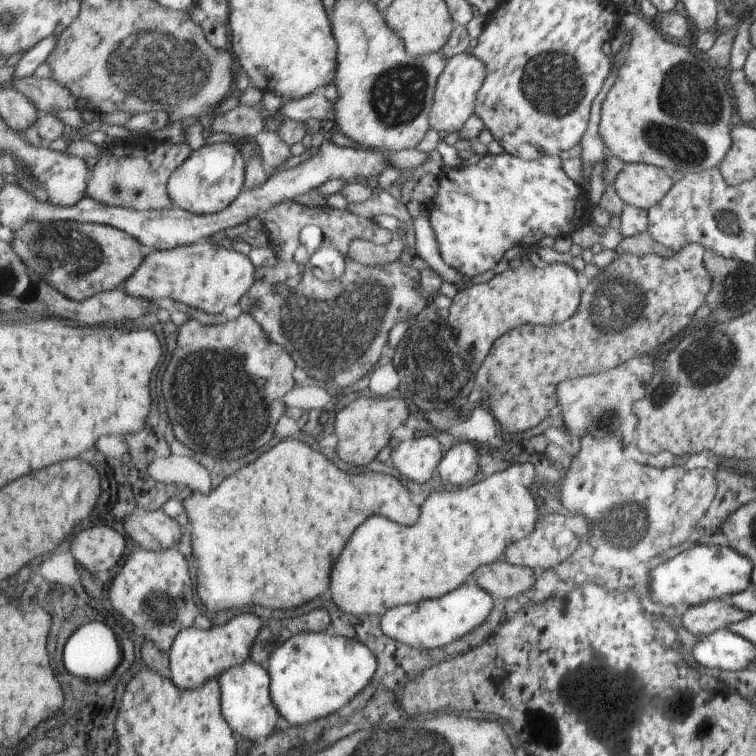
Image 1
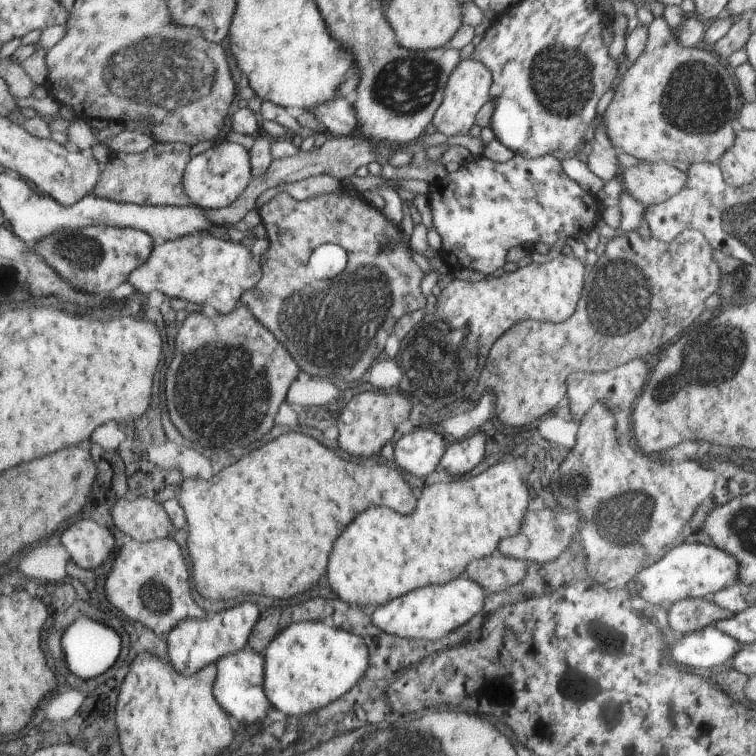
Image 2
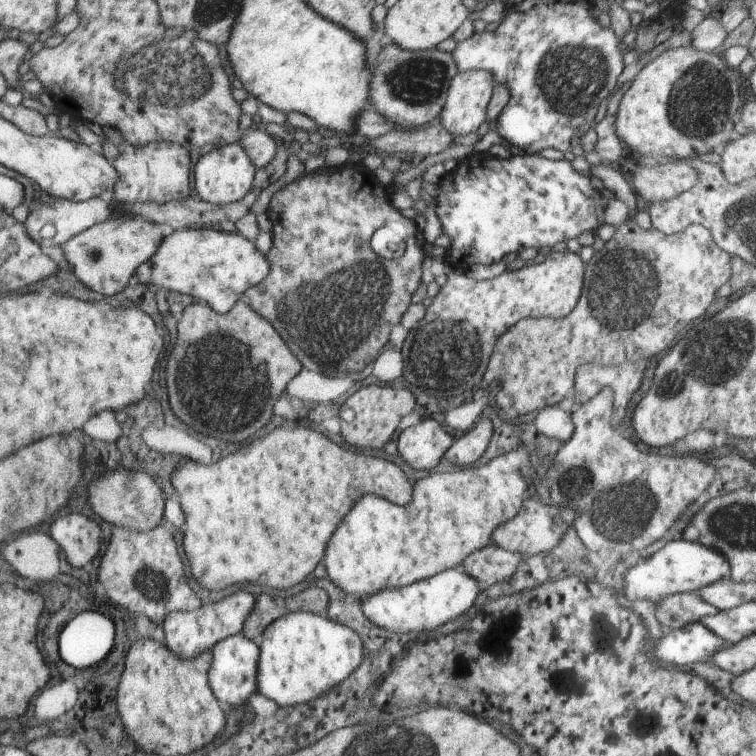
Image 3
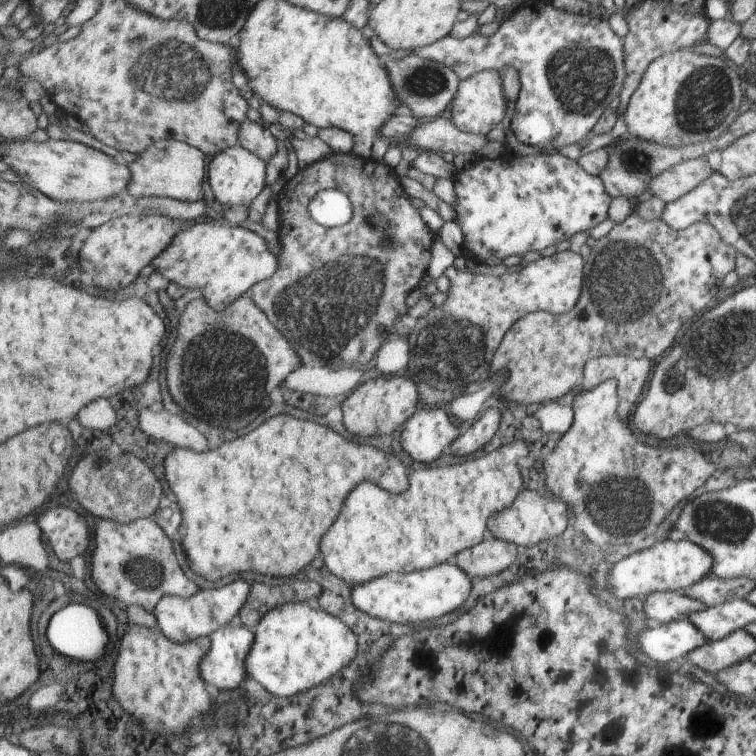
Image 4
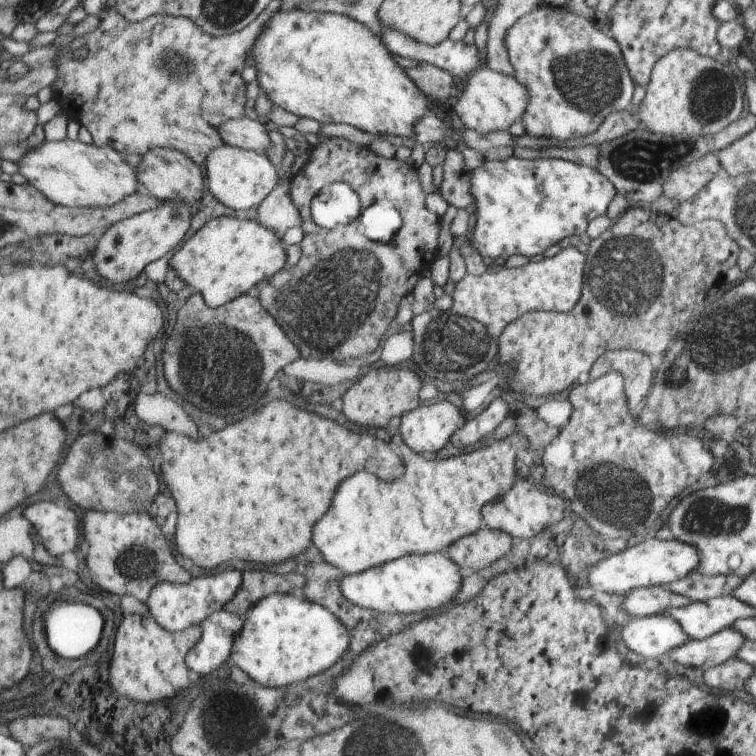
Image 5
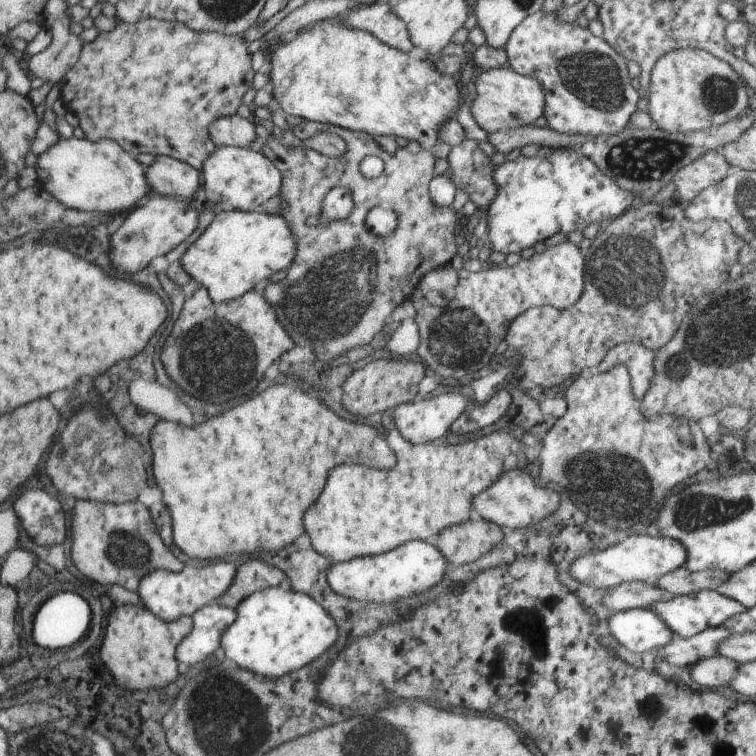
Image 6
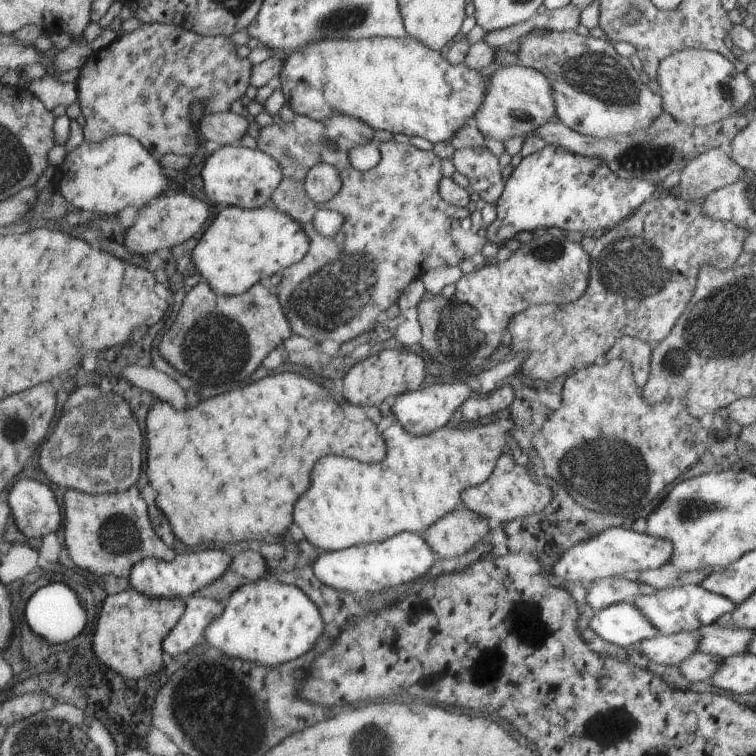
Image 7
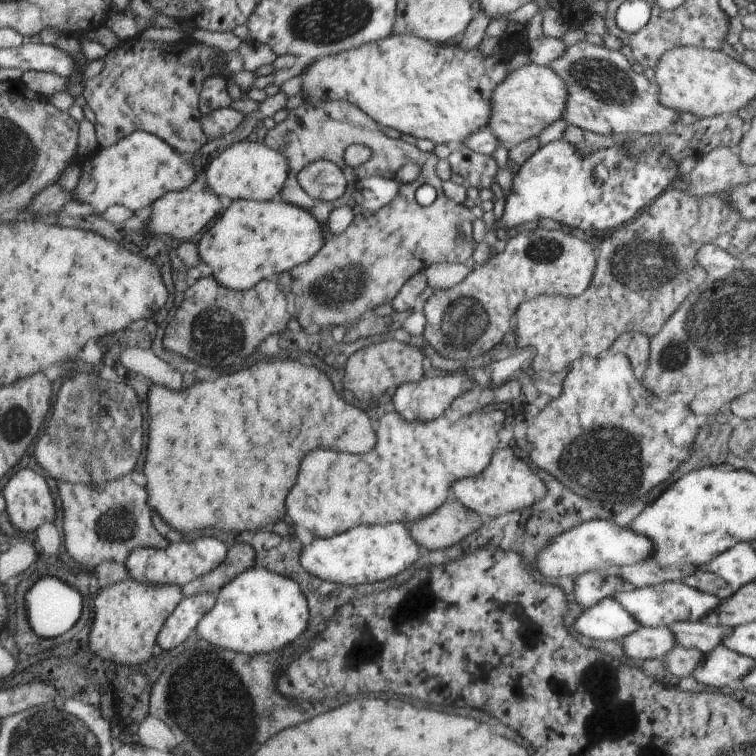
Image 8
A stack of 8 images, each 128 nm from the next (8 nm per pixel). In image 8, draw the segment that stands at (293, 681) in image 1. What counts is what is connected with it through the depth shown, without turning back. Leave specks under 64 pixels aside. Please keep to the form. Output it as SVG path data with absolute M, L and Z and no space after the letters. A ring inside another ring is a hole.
M255 566L242 572L232 582L228 582L216 596L217 605L202 617L198 630L204 641L213 642L214 646L247 655L278 653L289 645L297 644L297 640L308 628L310 610L300 585L285 575L266 570L266 567Z

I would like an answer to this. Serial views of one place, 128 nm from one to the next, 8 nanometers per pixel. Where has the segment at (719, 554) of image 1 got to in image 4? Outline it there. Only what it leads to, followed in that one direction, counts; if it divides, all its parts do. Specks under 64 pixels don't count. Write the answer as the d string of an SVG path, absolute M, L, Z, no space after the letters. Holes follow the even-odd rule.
M666 539L657 545L650 546L650 550L638 551L630 558L623 558L610 570L610 590L618 594L618 598L639 598L645 601L650 594L666 591L684 591L689 586L696 585L702 578L712 573L715 559L704 547L697 543L684 540L673 541Z

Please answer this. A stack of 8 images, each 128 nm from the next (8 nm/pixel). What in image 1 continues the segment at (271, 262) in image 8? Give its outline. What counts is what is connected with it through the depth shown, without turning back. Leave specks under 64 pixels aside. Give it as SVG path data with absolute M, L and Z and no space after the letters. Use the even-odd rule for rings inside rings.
M200 242L150 253L145 264L126 282L126 292L148 300L170 298L208 314L220 314L236 304L252 284L255 284L254 264L246 254Z

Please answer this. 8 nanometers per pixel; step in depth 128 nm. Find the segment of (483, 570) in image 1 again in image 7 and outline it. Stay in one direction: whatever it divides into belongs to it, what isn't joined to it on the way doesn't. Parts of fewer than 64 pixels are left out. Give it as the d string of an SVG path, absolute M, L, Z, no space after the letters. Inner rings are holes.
M462 506L458 510L453 510L452 513L446 514L436 524L430 526L424 534L421 534L423 538L429 543L429 546L438 553L439 558L458 558L463 554L474 549L479 543L478 540L482 540L484 536L488 534L488 522L486 517L478 516L474 511L471 511L468 507Z

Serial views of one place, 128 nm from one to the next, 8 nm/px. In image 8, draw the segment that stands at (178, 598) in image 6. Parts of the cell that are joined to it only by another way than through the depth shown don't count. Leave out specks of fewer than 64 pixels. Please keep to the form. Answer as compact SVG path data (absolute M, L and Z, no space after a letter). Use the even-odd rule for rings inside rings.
M202 536L192 542L184 540L172 543L168 550L138 548L129 558L127 567L131 576L140 582L158 584L158 586L163 584L185 587L198 578L205 577L212 570L216 570L226 560L226 550L228 548L224 546L224 542L210 536Z

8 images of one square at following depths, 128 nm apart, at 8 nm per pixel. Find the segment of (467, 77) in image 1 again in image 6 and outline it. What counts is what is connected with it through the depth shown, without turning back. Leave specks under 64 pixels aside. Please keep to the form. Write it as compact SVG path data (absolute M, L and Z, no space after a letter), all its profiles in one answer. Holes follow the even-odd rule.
M508 65L484 70L474 85L476 98L473 100L470 112L476 124L487 134L530 126L535 120L544 116L544 92L538 79L522 76Z

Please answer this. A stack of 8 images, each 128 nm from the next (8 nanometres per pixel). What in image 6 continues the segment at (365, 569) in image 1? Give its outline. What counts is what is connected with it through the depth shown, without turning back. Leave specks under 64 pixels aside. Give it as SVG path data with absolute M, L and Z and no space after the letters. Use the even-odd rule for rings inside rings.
M396 426L390 434L387 433L387 437L394 442L394 450L398 450L398 466L394 466L394 470L374 470L358 464L338 466L338 470L334 470L334 478L330 478L330 486L326 486L326 494L322 494L322 502L318 502L318 506L310 506L310 514L306 514L306 533L313 549L332 564L386 554L412 540L434 542L450 526L468 522L472 500L493 482L498 482L504 458L510 454L510 436L506 434L506 428L480 436L478 444L476 440L466 440L464 444L434 441L412 446Z

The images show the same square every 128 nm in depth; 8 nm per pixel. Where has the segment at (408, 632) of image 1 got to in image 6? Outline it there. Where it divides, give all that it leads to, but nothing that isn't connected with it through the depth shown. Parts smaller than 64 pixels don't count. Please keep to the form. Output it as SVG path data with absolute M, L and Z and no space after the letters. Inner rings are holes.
M412 540L386 554L364 556L364 558L354 558L350 562L331 564L328 581L335 592L346 598L367 602L369 605L385 604L420 590L428 590L434 584L442 582L449 565L445 555L438 550L434 542Z

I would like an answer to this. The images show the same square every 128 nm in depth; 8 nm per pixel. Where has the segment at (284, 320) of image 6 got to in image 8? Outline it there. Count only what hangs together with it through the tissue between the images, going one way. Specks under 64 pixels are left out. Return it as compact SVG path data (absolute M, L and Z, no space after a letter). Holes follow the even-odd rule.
M334 101L322 105L320 109L305 103L300 108L292 110L283 124L269 131L263 143L268 148L276 148L288 160L288 178L280 190L279 197L287 204L301 206L311 211L325 225L328 216L334 208L350 206L354 218L344 232L327 234L325 245L306 261L294 269L290 269L291 292L295 296L294 320L306 331L313 322L316 324L346 324L346 314L343 305L355 298L386 298L394 300L409 278L428 266L438 263L464 263L474 250L472 238L460 234L462 210L464 205L448 200L442 182L436 176L434 168L438 158L434 152L418 152L416 145L402 140L390 140L378 126L379 122L366 114L361 107L347 101ZM354 144L368 146L372 150L372 158L366 164L353 169L346 164L346 150ZM325 158L334 162L347 178L346 192L333 201L314 200L310 198L298 182L298 173L304 166ZM416 162L420 164L421 172L415 185L399 193L388 206L370 212L354 202L356 182L368 176L394 176L402 166ZM430 184L436 189L437 197L429 206L422 206L414 197L414 189L419 185ZM384 286L392 286L386 290Z

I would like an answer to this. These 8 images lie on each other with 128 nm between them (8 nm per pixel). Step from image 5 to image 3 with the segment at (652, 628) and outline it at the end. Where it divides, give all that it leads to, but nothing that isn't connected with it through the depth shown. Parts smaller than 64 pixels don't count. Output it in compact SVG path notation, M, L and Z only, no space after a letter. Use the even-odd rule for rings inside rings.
M693 623L692 625L683 626L681 629L666 630L665 635L656 641L656 656L666 662L666 664L678 664L680 668L690 668L691 665L706 663L714 658L720 650L726 650L727 643L718 638L711 630L708 630L704 624Z

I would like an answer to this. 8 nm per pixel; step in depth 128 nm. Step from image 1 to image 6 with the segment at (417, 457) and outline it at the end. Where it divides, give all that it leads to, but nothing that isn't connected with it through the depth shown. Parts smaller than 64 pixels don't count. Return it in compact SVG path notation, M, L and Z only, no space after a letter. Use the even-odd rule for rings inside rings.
M456 392L418 398L394 410L394 424L414 444L440 442L453 422L465 413L466 406L468 400Z

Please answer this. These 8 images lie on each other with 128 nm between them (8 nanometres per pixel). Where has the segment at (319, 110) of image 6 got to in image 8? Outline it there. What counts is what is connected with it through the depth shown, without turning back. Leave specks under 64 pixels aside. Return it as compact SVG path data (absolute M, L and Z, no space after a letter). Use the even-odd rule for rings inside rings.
M527 28L519 31L514 39L501 38L498 54L494 54L494 56L482 56L480 50L477 48L474 50L464 50L464 48L459 47L457 44L438 46L435 42L424 41L423 38L414 36L391 36L386 42L370 42L368 45L346 50L346 52L340 52L340 54L330 54L330 56L318 58L318 60L308 65L302 74L300 74L302 77L300 93L302 93L303 102L306 105L314 106L315 109L320 109L322 105L326 105L329 102L347 101L348 103L353 103L354 106L361 107L366 114L369 114L374 119L374 122L382 123L382 126L394 128L398 130L398 132L410 134L410 136L414 136L414 138L426 138L426 140L431 140L435 145L447 144L451 147L459 147L463 145L464 140L466 140L470 134L474 134L474 132L481 128L489 126L493 112L493 93L496 92L497 86L511 73L510 70L508 70L508 63L512 55L515 54L515 49L519 52L529 53L530 45Z

